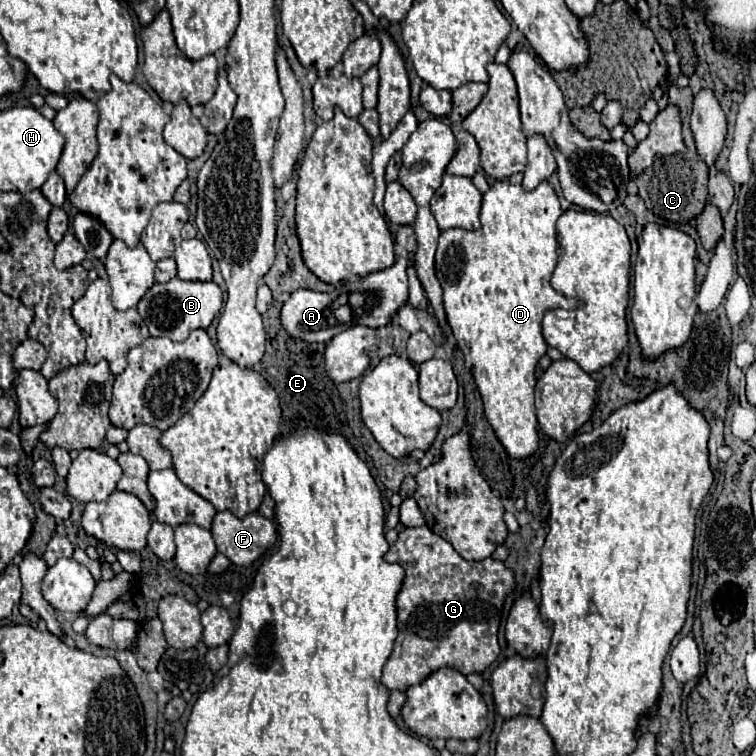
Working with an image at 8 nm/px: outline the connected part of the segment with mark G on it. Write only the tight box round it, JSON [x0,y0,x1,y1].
[381,525,515,691]

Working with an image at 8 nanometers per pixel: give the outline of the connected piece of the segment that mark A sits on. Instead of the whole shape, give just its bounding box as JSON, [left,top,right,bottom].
[281,257,411,343]

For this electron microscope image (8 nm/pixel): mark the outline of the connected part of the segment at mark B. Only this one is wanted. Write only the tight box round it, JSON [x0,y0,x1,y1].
[137,277,223,341]

